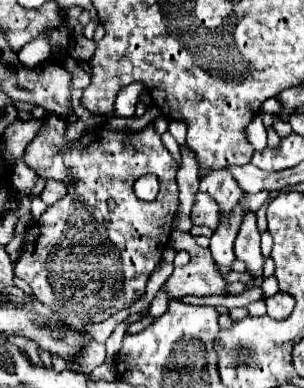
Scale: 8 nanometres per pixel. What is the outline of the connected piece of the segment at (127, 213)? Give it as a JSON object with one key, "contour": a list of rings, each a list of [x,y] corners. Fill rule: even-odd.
{"contour":[[[46,114],[44,126],[36,132],[24,154],[26,166],[30,166],[40,178],[62,180],[68,188],[62,200],[50,206],[24,238],[24,250],[16,262],[16,276],[30,284],[34,296],[54,310],[62,310],[62,320],[76,330],[84,330],[88,322],[104,322],[116,310],[132,306],[146,288],[146,282],[154,268],[162,260],[162,252],[168,244],[172,222],[178,210],[178,164],[160,140],[154,126],[146,126],[140,132],[116,132],[96,128],[82,138],[68,142],[66,126],[56,114]],[[142,174],[156,174],[160,180],[160,192],[154,202],[142,202],[136,198],[132,186]]]}

